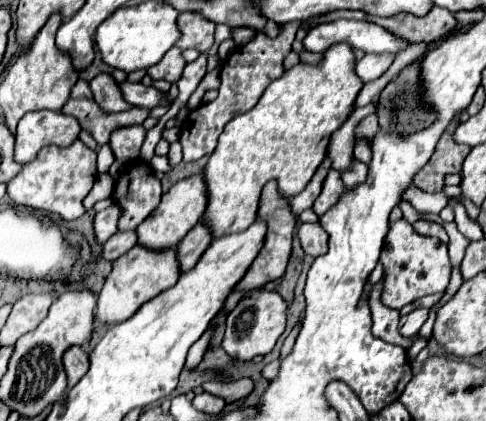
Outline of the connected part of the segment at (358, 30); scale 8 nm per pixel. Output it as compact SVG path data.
M348 19L320 23L312 27L304 39L306 51L318 51L318 53L324 53L328 47L336 43L348 43L352 49L376 55L380 53L398 55L400 51L410 47L410 43L404 37L398 37L376 23L348 21Z

